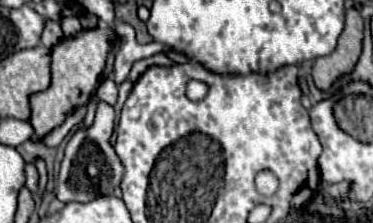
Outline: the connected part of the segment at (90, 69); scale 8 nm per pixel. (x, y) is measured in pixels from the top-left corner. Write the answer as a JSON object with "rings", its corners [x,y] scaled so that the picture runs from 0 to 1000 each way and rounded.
{"rings":[[[265,112],[260,130],[212,139],[201,166],[169,175],[137,220],[137,381],[121,408],[88,417],[78,435],[83,462],[83,534],[78,552],[94,578],[94,614],[110,632],[147,570],[158,570],[174,525],[212,471],[233,471],[260,408],[271,327],[287,283],[292,238],[292,166],[303,157],[287,112]]]}

